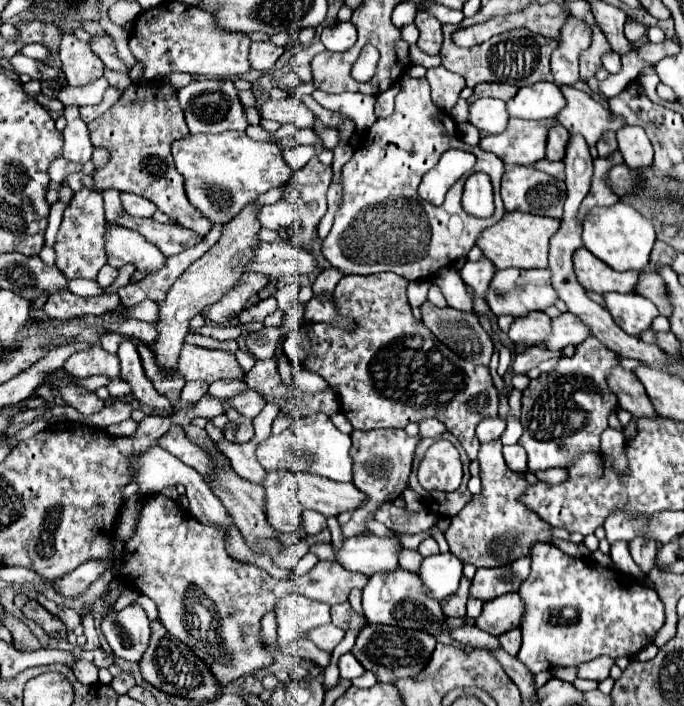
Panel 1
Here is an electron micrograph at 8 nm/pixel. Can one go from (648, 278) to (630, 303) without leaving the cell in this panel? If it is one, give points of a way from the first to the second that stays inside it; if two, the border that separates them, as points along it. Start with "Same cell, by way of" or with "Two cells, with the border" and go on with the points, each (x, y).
Two cells, with the border (634, 291), (637, 294), (640, 294), (641, 296), (644, 296), (645, 298), (651, 300), (651, 302), (658, 308), (658, 311), (661, 314)

